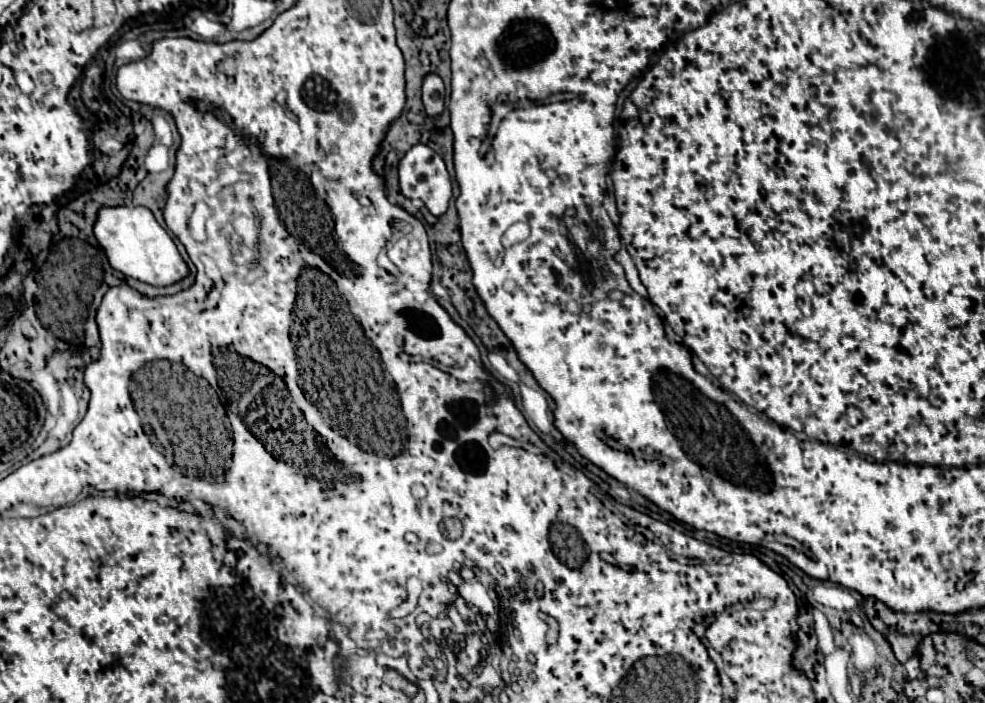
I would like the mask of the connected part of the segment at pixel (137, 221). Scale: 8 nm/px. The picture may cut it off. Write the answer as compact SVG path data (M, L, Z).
M140 206L102 208L96 220L94 236L98 244L106 250L112 268L122 272L124 276L136 278L152 286L170 286L184 280L190 274L190 268L182 260L174 240L156 222L154 214L148 208L140 208Z

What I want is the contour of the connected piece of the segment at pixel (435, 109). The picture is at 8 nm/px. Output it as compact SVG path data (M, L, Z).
M432 74L424 78L422 84L422 100L428 116L440 116L444 112L444 82L440 76Z

